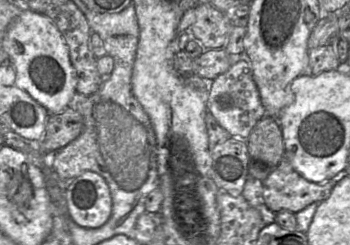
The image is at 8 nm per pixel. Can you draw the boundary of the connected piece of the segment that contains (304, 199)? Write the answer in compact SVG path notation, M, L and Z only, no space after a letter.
M283 158L263 182L263 200L274 213L290 211L296 214L314 202L326 200L333 187L330 183L306 180Z

